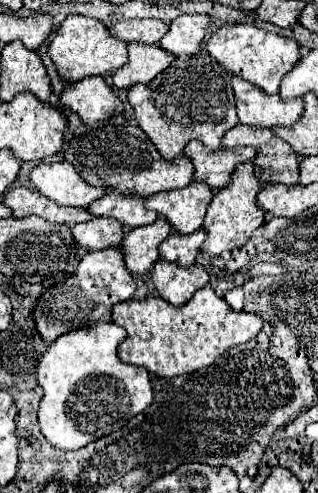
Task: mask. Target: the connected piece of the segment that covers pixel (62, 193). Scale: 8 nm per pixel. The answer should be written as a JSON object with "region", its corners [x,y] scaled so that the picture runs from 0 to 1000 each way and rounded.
{"region":[[[126,331],[94,351],[94,371],[132,396],[157,400],[182,416],[220,420],[270,420],[289,408],[314,404],[333,383],[283,379],[258,367],[220,331]]]}

